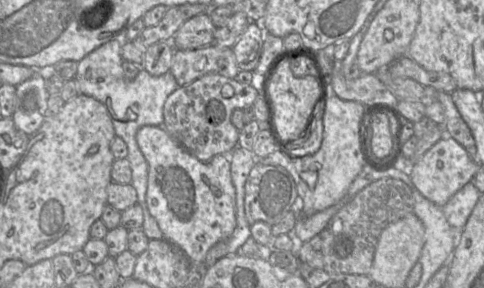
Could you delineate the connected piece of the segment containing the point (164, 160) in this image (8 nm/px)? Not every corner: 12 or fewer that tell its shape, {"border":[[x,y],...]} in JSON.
{"border":[[141,127],[146,203],[193,265],[236,228],[229,155]]}

